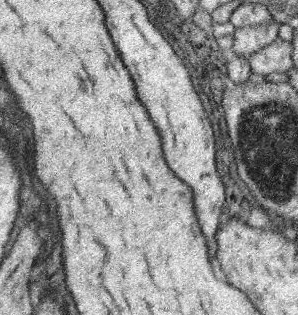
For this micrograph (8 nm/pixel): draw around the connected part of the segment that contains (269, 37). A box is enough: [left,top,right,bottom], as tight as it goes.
[230,21,278,58]

